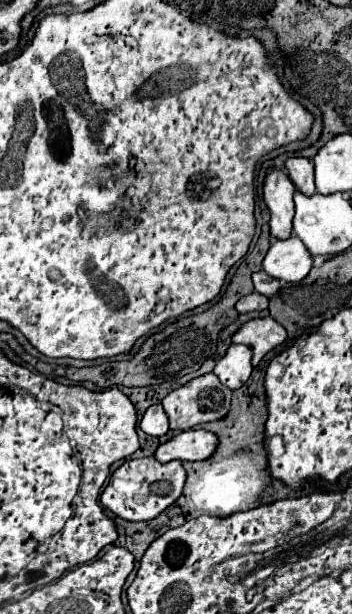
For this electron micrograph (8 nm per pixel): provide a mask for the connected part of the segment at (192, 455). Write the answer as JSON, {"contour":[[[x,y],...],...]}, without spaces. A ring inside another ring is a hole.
{"contour":[[[188,429],[174,435],[170,441],[162,443],[156,451],[156,459],[162,463],[180,461],[204,461],[214,455],[218,447],[218,437],[206,429]]]}

